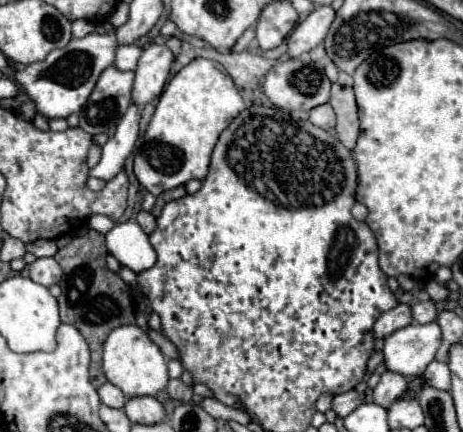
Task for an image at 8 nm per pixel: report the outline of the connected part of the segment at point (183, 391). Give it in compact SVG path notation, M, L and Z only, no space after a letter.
M169 379L169 385L167 385L167 393L171 399L175 401L191 401L193 397L193 387L191 385L185 385L181 379Z

